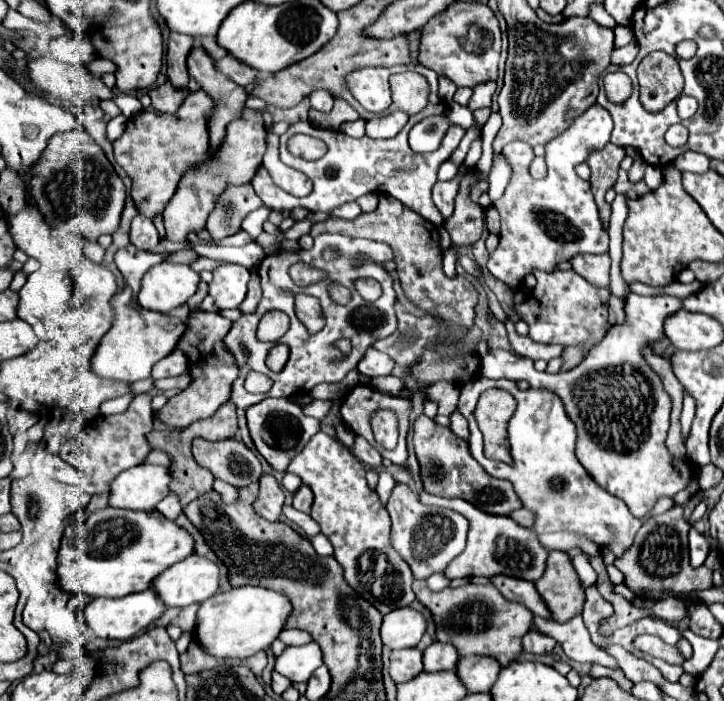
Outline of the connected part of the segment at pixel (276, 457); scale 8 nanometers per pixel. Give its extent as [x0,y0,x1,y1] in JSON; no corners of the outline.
[246,398,320,472]

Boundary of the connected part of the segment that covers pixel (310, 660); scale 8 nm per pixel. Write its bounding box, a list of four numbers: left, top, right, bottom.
[276,642,322,684]

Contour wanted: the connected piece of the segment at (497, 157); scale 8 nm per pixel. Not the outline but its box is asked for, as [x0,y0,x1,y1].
[488,154,510,204]

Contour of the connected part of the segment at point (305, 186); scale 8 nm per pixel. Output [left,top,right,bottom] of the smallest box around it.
[264,126,312,196]

